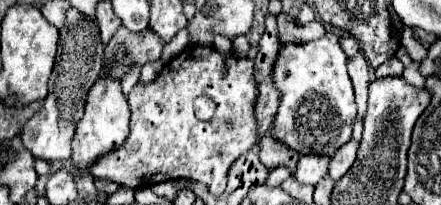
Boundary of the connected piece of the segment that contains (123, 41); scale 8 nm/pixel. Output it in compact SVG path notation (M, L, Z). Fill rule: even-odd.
M120 26L112 36L110 44L106 46L102 74L114 80L120 80L134 62L146 64L148 60L158 60L164 44L166 42L158 34L154 34L150 28L136 34Z

